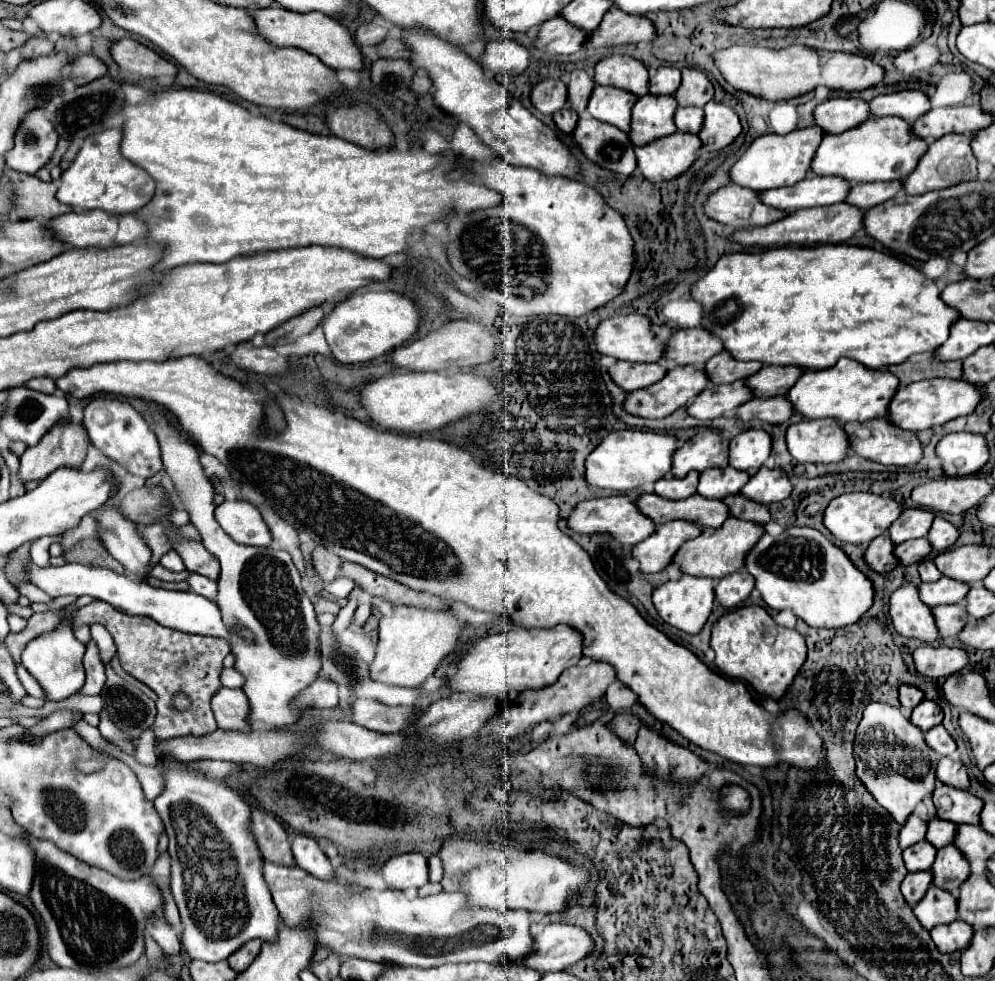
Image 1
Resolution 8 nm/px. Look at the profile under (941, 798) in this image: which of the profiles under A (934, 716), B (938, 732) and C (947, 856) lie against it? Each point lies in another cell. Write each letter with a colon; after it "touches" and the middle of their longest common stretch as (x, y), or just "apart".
A: apart
B: apart
C: apart

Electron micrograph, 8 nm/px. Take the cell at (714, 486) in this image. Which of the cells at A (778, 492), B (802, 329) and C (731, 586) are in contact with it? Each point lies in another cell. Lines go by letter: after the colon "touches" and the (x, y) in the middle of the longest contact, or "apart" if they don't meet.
A: touches (745, 483)
B: apart
C: apart

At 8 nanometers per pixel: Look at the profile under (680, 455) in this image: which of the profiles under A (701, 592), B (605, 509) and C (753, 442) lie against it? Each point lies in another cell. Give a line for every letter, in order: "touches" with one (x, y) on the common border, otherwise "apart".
A: apart
B: apart
C: touches (728, 452)

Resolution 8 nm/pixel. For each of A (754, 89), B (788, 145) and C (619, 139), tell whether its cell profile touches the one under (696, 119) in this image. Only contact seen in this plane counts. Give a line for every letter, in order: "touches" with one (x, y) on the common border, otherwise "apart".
A: apart
B: apart
C: apart

